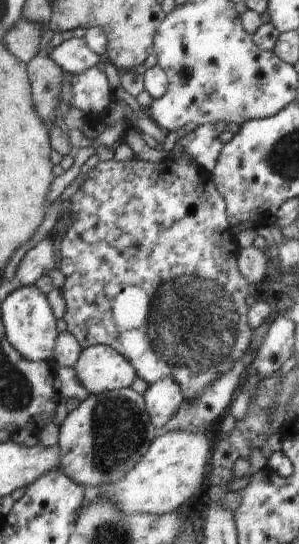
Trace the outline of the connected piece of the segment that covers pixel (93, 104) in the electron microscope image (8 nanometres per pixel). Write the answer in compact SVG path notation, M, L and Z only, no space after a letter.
M96 66L73 75L73 99L70 104L83 112L103 114L107 110L107 94L111 94L107 77Z

